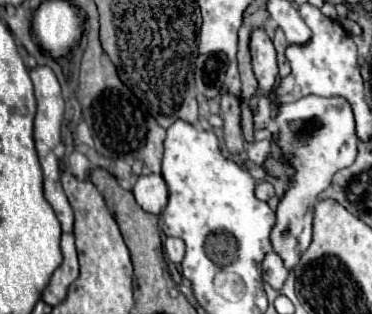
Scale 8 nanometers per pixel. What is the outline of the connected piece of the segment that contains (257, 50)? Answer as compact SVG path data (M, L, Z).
M256 29L252 33L250 51L252 51L252 67L254 67L254 75L258 79L260 95L262 97L270 97L270 91L276 85L278 65L276 65L274 45L268 39L268 35L264 33L264 29Z

